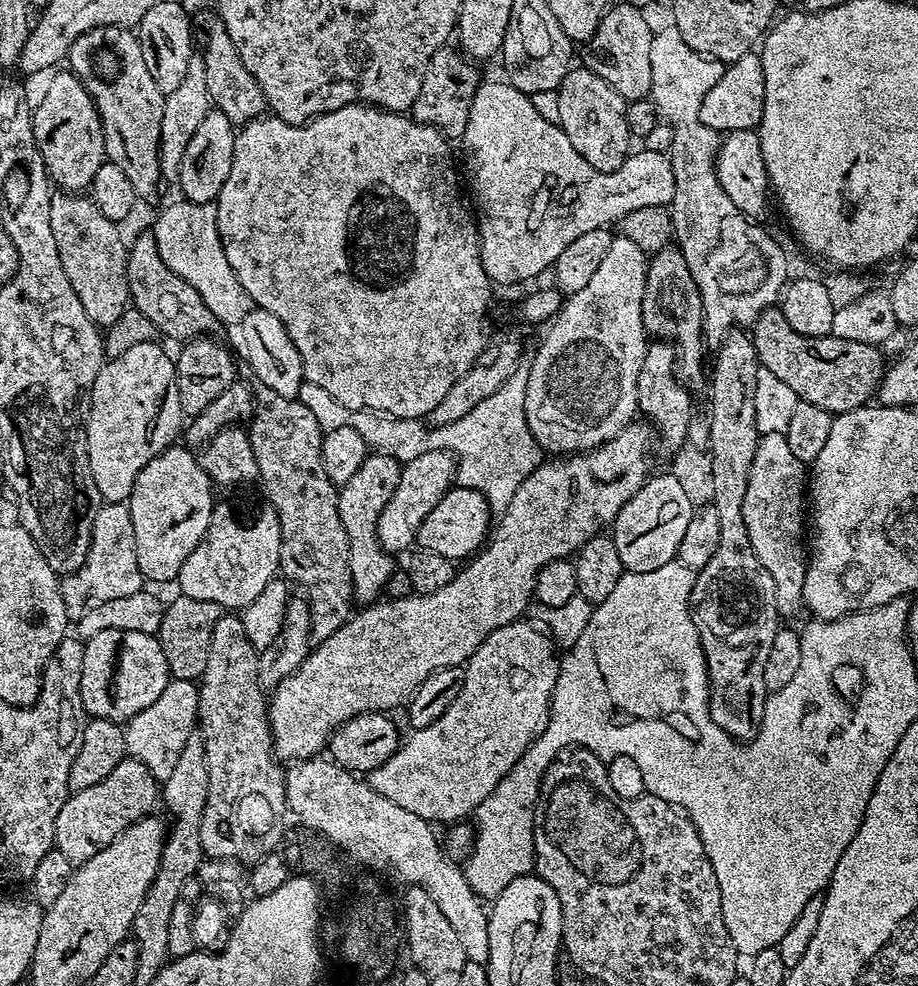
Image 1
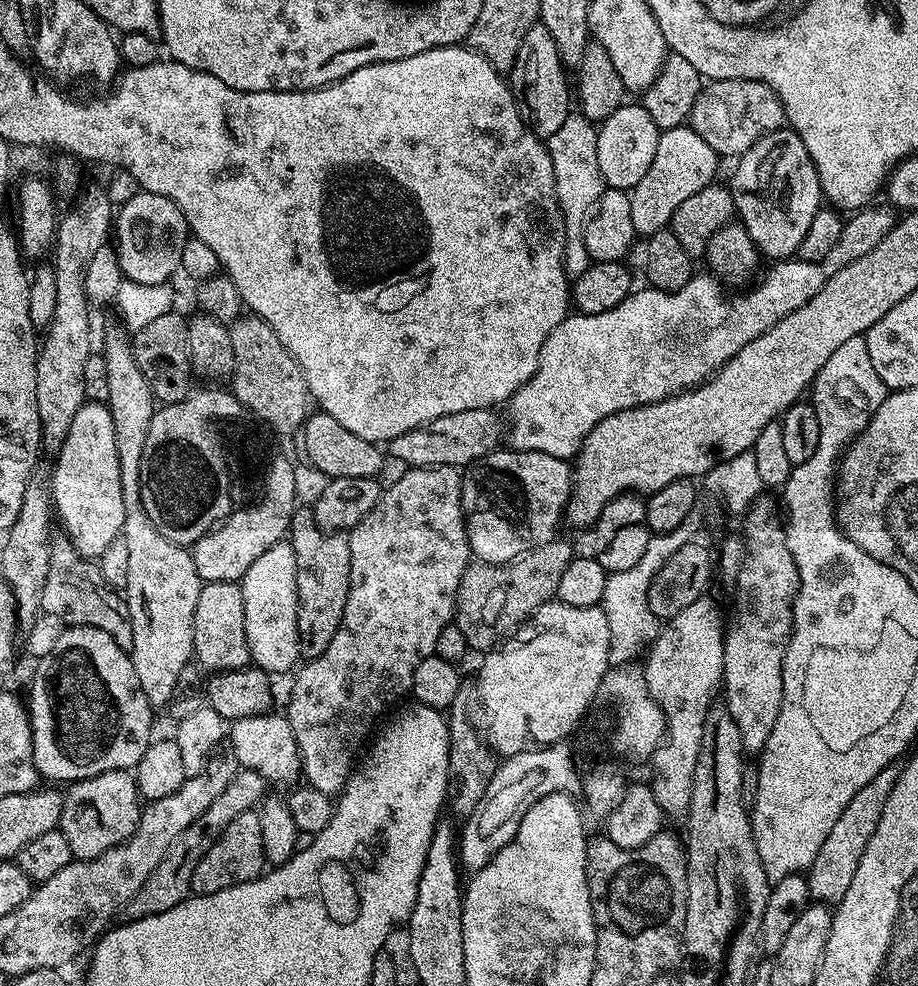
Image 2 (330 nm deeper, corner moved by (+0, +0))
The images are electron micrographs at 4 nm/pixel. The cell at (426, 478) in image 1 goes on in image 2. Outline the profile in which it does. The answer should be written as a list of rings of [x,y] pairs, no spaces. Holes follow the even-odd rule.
[[[865,206],[844,220],[842,234],[826,258],[819,262],[789,258],[773,263],[772,269],[745,296],[724,296],[724,288],[715,275],[696,274],[677,292],[663,292],[661,288],[651,286],[637,287],[632,295],[614,306],[614,310],[565,316],[550,338],[546,338],[536,373],[507,401],[507,443],[509,440],[512,443],[509,445],[518,452],[554,454],[554,458],[571,461],[583,448],[590,430],[594,430],[602,418],[665,400],[667,396],[677,396],[679,392],[687,392],[689,388],[712,379],[723,364],[730,362],[730,358],[746,346],[746,342],[754,342],[754,338],[766,334],[779,320],[786,318],[786,314],[798,310],[798,306],[806,306],[806,302],[810,302],[810,298],[814,298],[814,294],[818,294],[818,290],[822,290],[826,282],[842,270],[842,266],[858,262],[862,254],[870,254],[870,250],[890,234],[894,223],[893,209],[876,207]]]

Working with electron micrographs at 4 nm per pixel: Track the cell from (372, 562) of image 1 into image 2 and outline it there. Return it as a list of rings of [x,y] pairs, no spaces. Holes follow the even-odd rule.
[[[450,466],[408,468],[389,488],[387,485],[381,491],[380,501],[374,510],[370,510],[370,514],[366,514],[366,518],[362,518],[362,522],[347,533],[350,590],[342,622],[334,638],[330,638],[330,646],[326,646],[318,658],[307,661],[304,669],[301,667],[295,673],[296,681],[288,696],[286,715],[297,740],[300,768],[303,779],[308,779],[305,780],[307,787],[333,798],[339,797],[357,763],[356,751],[360,747],[363,749],[369,739],[368,731],[372,723],[395,700],[409,695],[418,662],[437,651],[436,643],[444,627],[453,623],[458,586],[473,559],[461,498],[461,469]]]

